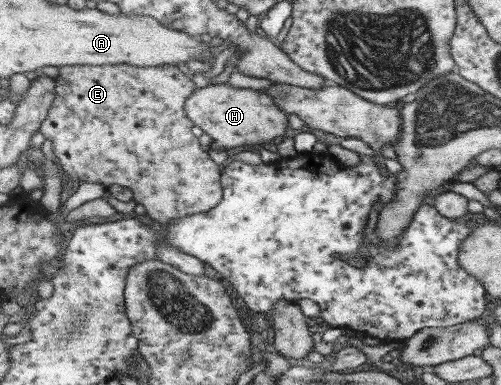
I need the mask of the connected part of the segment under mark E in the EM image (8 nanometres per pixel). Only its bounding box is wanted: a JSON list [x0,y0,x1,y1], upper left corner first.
[39,63,224,227]

